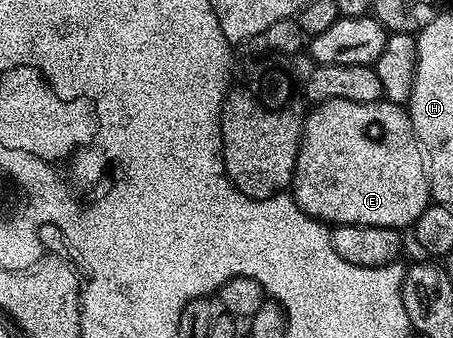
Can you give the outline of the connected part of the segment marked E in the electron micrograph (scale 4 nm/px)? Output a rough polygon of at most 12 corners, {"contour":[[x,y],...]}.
{"contour":[[317,103],[292,197],[334,226],[432,199],[407,107]]}

